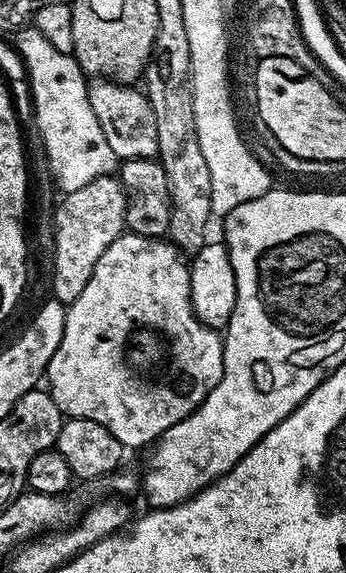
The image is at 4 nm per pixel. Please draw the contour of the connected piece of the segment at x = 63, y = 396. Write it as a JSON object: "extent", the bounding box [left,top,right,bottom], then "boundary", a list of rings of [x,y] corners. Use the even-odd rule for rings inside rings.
{"extent":[50,237,222,449],"boundary":[[[121,237],[116,240],[115,247],[111,247],[108,254],[101,257],[100,263],[94,265],[92,279],[86,281],[83,295],[79,295],[74,303],[67,304],[66,307],[66,334],[60,342],[60,350],[54,353],[50,368],[52,400],[60,406],[65,416],[89,419],[106,425],[106,429],[110,429],[110,433],[118,437],[125,449],[140,447],[143,443],[155,444],[161,438],[161,429],[158,429],[158,423],[154,419],[156,409],[152,407],[162,407],[162,415],[164,411],[168,411],[168,387],[162,385],[168,379],[154,379],[148,385],[146,393],[140,395],[140,401],[132,407],[132,399],[136,399],[132,391],[136,391],[136,387],[132,387],[132,375],[128,375],[128,371],[124,371],[124,363],[120,363],[120,343],[126,343],[124,335],[128,335],[128,327],[132,327],[132,323],[156,323],[156,327],[169,327],[168,319],[180,316],[178,334],[181,360],[184,362],[184,391],[194,391],[198,399],[205,399],[210,389],[214,389],[214,385],[218,385],[220,380],[222,339],[211,327],[204,326],[188,302],[190,267],[185,261],[182,252],[167,238]],[[154,391],[162,395],[150,397]]]}

